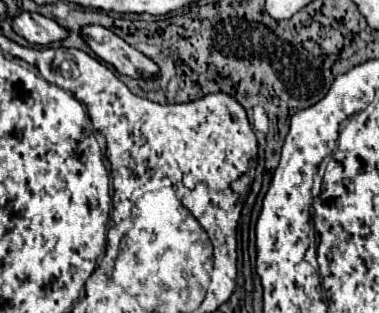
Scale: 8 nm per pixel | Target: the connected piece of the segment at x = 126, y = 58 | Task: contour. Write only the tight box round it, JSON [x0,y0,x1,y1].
[81,24,159,78]

